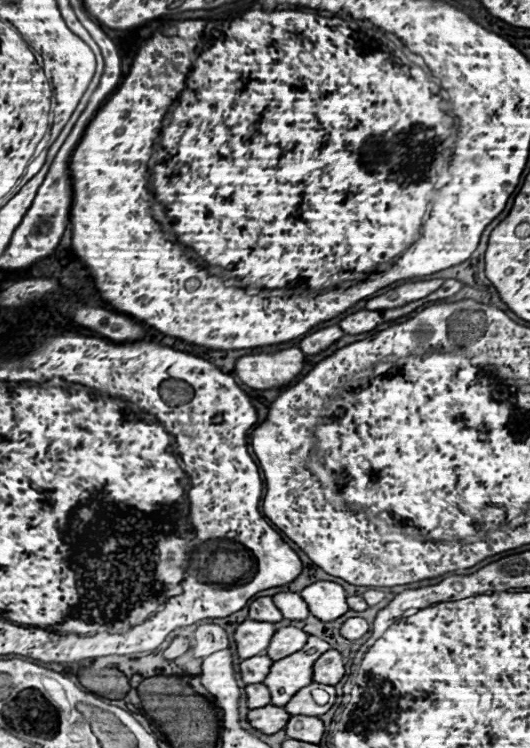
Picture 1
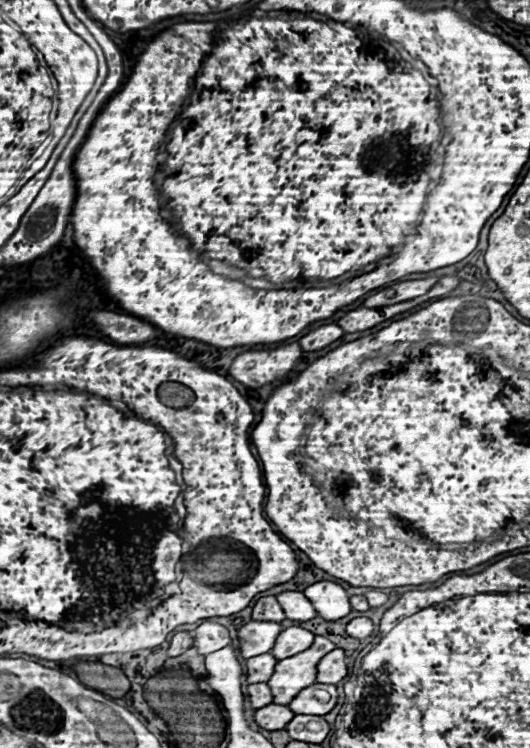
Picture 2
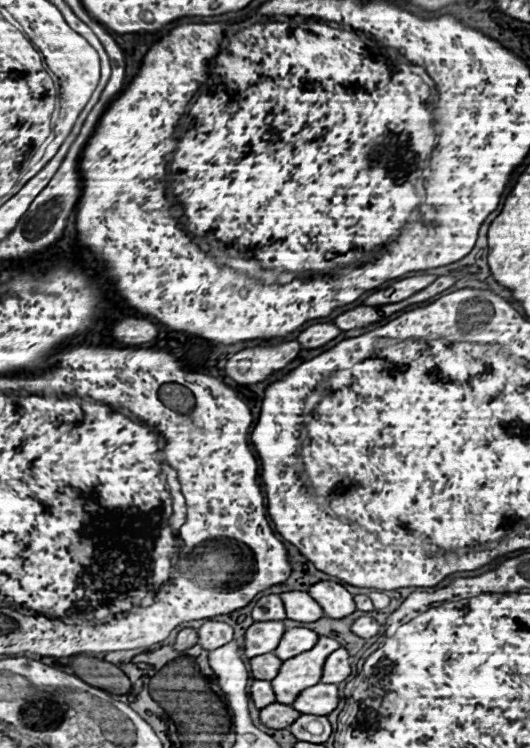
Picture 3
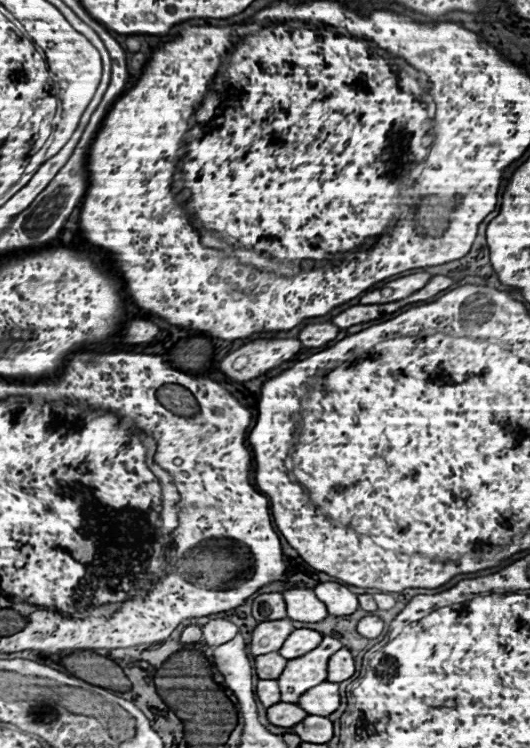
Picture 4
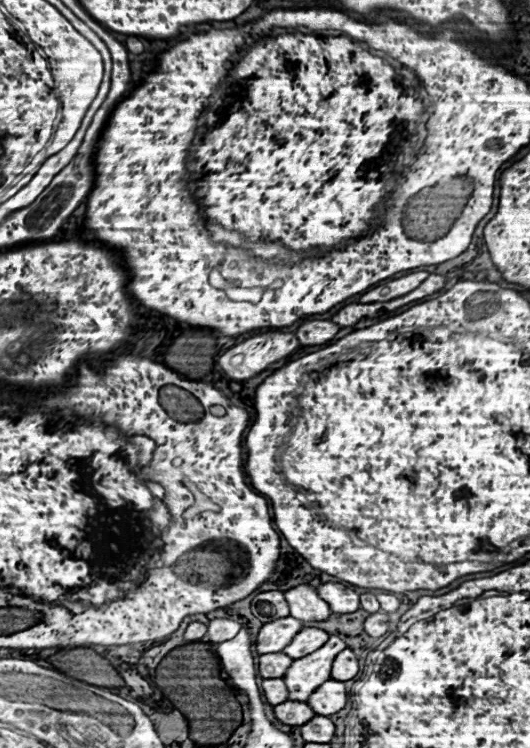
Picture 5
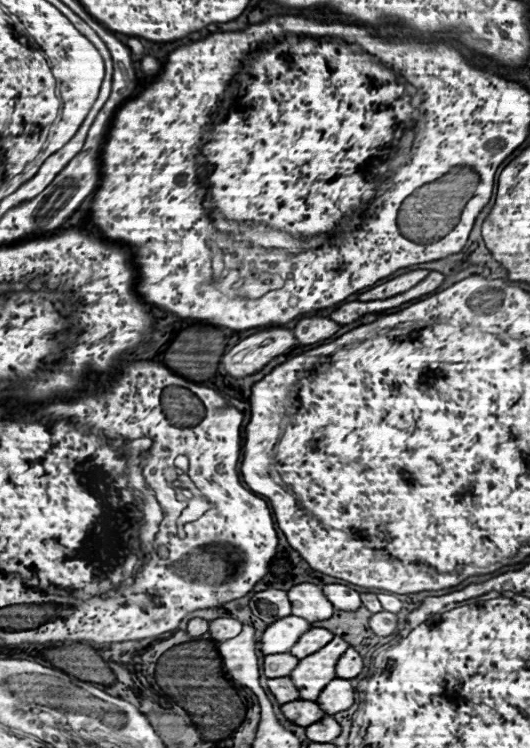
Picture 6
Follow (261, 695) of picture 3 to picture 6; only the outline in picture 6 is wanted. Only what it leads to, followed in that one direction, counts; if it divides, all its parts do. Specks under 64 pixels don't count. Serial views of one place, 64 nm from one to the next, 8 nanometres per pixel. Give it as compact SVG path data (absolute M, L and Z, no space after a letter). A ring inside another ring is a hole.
M290 676L284 678L270 678L268 680L268 688L270 692L276 696L276 700L280 704L284 704L286 700L298 700L298 688L294 686L294 682L290 680Z

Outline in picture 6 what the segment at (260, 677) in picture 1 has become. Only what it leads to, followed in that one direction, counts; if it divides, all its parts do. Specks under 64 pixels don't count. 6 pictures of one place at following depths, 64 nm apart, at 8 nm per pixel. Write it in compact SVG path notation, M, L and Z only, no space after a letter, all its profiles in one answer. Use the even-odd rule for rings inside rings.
M264 656L264 674L270 676L288 676L298 664L298 658L272 658Z

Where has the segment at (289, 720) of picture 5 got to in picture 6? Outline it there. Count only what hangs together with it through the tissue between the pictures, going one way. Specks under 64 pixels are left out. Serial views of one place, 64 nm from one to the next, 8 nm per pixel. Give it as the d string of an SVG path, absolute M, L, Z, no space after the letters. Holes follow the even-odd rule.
M294 700L294 702L288 702L288 704L282 704L282 714L298 724L298 726L306 726L306 724L314 724L316 720L322 720L326 718L328 714L312 700Z

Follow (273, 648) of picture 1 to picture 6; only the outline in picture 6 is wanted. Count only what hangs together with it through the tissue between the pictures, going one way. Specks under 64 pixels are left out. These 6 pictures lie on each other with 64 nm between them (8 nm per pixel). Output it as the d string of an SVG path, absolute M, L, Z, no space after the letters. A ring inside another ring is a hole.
M312 628L310 632L302 634L298 644L294 644L294 648L290 650L290 654L294 654L296 658L306 658L310 656L310 652L316 652L318 648L322 648L324 644L328 644L334 638L334 634L330 630L324 628Z

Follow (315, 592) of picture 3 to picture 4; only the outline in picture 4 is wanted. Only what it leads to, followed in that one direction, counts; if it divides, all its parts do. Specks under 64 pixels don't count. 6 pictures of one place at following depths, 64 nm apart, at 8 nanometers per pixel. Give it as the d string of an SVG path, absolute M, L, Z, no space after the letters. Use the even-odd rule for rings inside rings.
M322 582L314 588L314 594L326 604L328 614L332 616L348 616L358 610L358 596L342 584Z

